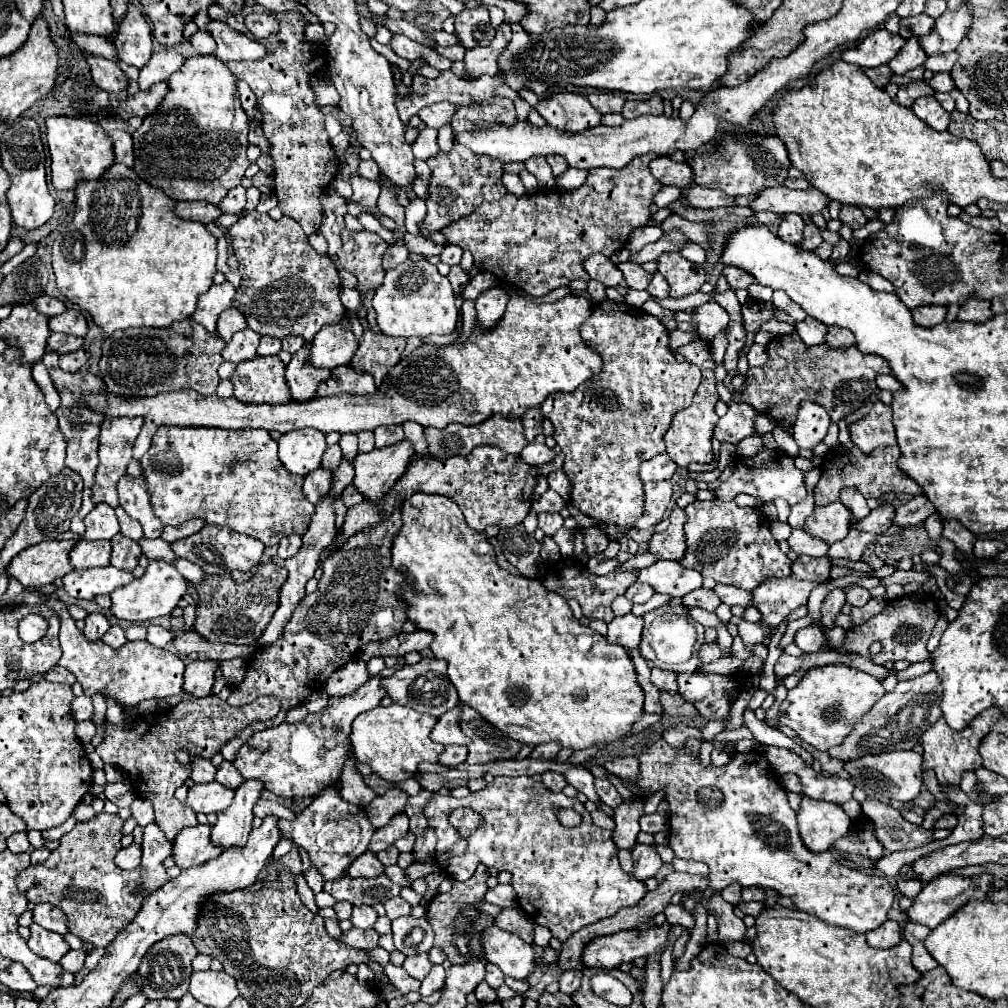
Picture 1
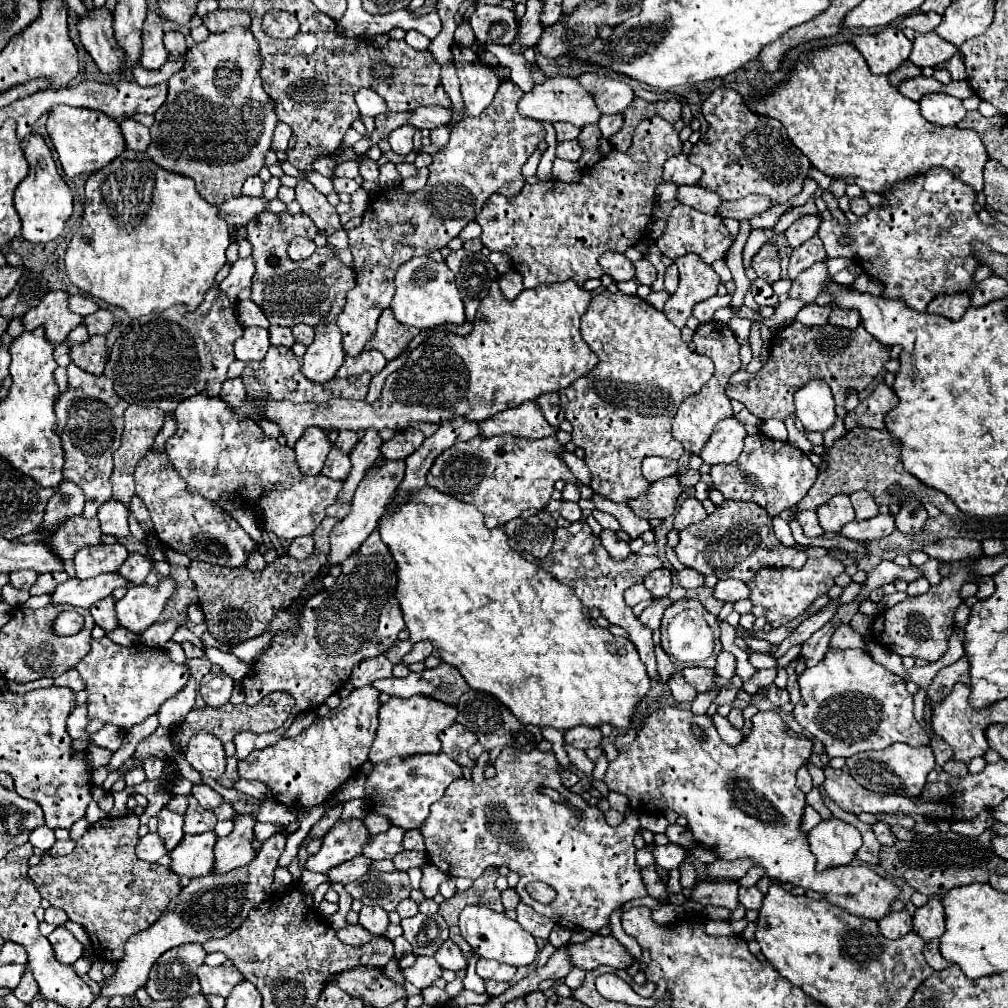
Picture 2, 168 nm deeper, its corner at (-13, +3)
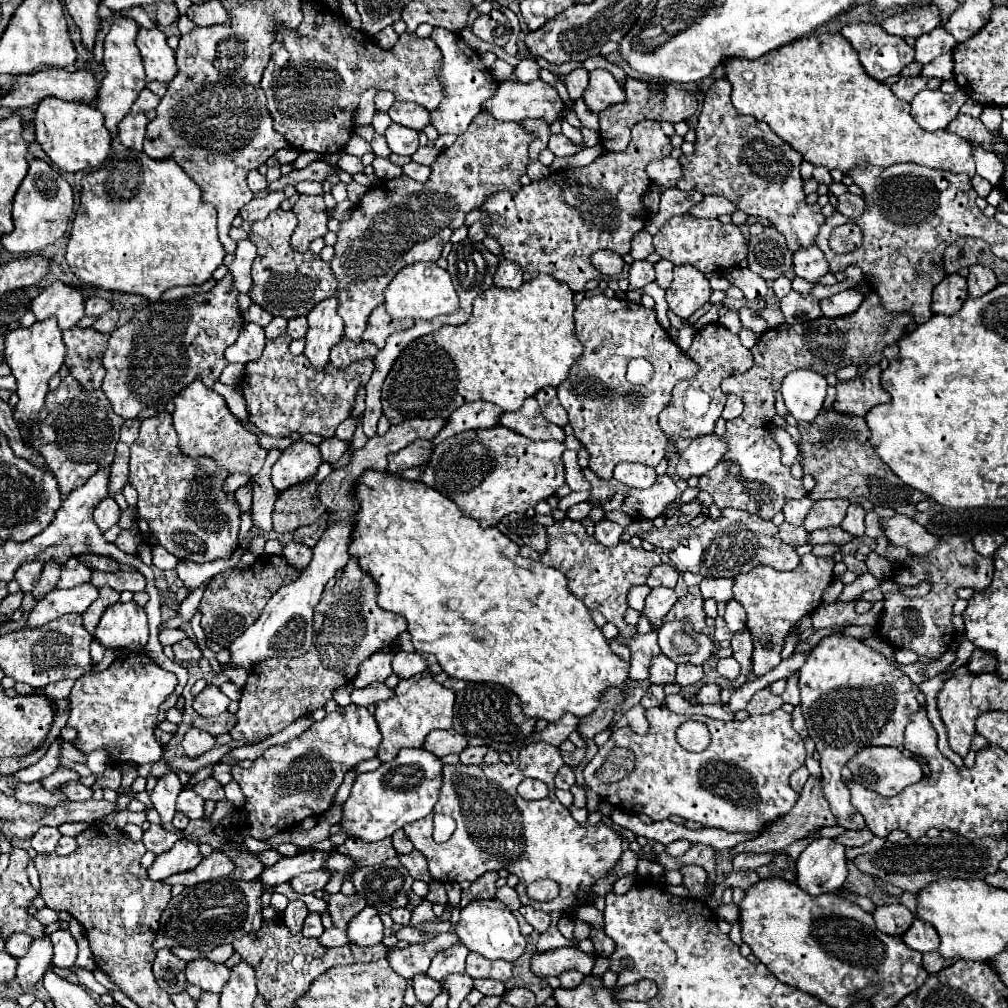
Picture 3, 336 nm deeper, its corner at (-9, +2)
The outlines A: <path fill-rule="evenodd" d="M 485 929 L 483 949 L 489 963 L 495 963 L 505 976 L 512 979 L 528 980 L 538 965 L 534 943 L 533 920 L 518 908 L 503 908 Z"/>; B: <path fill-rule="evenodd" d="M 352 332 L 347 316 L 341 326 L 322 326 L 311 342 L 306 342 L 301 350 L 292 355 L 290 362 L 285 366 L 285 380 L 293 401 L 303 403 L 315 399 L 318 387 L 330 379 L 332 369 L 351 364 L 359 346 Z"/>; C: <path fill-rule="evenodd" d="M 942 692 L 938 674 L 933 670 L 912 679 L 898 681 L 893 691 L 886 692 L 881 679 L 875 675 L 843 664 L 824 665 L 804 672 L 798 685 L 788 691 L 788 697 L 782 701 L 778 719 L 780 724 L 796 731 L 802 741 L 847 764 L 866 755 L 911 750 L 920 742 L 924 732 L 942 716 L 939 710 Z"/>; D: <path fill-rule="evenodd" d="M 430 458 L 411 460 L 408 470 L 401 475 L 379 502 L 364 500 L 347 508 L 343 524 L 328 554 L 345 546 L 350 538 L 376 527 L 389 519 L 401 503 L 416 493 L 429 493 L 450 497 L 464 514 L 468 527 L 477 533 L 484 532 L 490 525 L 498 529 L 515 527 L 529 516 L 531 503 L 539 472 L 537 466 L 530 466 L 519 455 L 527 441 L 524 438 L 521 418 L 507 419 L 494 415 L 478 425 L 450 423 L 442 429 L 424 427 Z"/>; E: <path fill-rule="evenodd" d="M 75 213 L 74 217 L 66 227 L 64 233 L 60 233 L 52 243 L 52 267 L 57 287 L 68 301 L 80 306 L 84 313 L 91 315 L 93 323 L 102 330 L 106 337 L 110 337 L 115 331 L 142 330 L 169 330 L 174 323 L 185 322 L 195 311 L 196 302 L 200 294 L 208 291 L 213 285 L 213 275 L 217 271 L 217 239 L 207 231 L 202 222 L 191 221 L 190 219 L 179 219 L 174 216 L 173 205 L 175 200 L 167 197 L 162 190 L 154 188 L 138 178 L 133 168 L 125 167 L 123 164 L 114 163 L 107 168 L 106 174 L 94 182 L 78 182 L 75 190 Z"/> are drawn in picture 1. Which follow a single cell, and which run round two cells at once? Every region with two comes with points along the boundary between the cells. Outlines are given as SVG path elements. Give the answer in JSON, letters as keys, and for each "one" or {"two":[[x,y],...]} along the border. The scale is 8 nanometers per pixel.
{"A":{"two":[[490,925],[511,931],[531,944]]},"B":{"two":[[310,342],[307,352],[309,363],[317,367],[331,369]]},"C":{"two":[[886,693],[851,727],[839,743],[826,751]]},"D":{"two":[[518,456],[496,446],[478,445],[466,456],[450,456],[442,460],[430,458]]},"E":"one"}

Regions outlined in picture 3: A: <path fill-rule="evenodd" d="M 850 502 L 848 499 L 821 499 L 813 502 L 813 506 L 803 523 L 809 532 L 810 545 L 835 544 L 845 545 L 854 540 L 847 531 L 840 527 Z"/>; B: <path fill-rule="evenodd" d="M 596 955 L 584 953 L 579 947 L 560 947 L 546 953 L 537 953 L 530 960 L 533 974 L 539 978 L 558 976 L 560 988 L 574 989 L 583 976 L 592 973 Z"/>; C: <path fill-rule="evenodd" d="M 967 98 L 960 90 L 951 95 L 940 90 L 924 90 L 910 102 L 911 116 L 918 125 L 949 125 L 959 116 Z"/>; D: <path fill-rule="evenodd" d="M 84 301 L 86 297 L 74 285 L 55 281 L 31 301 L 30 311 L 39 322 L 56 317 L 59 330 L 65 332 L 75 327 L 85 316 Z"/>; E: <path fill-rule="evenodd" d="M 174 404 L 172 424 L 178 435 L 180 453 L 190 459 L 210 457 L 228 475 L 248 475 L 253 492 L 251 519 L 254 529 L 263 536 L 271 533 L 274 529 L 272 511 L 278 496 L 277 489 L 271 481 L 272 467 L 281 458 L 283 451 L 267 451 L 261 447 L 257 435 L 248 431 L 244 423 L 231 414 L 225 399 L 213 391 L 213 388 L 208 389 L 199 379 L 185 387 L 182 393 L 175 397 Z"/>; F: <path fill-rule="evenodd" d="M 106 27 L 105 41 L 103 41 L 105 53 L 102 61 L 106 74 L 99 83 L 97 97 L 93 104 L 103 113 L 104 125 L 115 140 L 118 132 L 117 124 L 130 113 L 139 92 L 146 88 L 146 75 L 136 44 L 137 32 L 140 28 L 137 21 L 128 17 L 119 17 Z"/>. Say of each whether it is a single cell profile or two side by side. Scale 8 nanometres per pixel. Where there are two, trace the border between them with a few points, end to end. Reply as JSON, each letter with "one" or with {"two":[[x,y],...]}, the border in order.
{"A":{"two":[[839,526],[826,526],[809,532]]},"B":{"two":[[557,975],[564,970],[570,969],[578,970],[583,975]]},"C":"one","D":"one","E":{"two":[[269,451],[258,472],[250,478]]},"F":"one"}

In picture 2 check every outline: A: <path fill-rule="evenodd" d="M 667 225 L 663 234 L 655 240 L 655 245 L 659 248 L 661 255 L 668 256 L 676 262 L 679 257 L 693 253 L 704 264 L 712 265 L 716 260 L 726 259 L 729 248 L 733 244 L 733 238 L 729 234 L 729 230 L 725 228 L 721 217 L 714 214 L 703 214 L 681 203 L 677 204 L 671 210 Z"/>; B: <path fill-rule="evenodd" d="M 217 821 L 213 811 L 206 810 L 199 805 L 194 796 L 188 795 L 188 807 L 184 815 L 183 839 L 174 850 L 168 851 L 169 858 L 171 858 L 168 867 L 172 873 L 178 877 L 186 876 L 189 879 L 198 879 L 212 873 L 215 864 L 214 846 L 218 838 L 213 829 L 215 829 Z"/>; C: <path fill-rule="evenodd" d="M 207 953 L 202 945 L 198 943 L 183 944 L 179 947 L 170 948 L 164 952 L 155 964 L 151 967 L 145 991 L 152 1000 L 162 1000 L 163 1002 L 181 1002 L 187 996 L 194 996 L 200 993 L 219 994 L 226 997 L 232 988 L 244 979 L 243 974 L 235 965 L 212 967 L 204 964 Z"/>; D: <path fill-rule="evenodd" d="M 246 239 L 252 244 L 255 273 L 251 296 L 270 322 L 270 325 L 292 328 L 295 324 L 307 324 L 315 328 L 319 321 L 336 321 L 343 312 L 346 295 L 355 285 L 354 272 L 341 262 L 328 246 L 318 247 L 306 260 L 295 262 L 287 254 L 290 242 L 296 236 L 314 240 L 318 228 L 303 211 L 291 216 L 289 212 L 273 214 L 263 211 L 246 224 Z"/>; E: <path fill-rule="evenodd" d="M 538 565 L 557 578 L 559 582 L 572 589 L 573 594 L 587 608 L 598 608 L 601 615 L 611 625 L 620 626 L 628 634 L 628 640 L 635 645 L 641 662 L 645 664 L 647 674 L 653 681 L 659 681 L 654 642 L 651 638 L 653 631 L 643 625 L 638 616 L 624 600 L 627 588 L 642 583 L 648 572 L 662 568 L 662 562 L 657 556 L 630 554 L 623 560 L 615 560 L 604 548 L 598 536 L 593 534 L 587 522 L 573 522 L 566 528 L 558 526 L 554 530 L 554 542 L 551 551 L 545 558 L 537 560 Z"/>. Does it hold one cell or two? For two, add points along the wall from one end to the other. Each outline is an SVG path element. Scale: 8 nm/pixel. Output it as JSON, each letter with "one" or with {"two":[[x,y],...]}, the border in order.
{"A":"one","B":{"two":[[212,831],[198,833],[184,834]]},"C":{"two":[[203,962],[195,973],[202,992]]},"D":"one","E":"one"}

